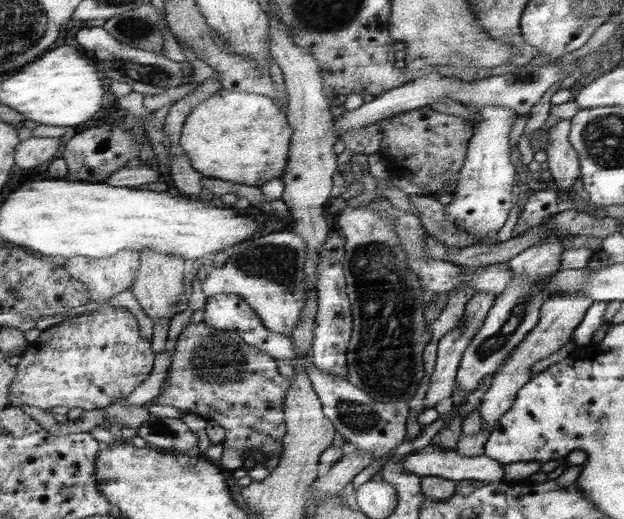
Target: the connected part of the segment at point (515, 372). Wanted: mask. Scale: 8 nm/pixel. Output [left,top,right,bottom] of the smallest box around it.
[454,293,594,456]

